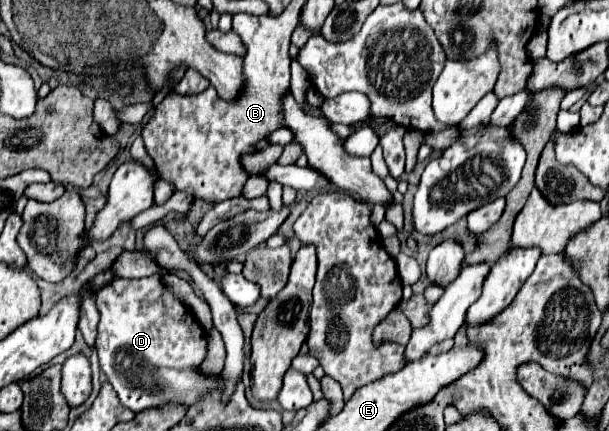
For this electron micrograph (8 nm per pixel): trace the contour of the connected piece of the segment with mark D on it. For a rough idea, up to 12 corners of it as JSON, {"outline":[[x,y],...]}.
{"outline":[[159,274],[97,290],[95,348],[133,412],[191,406],[207,334]]}

